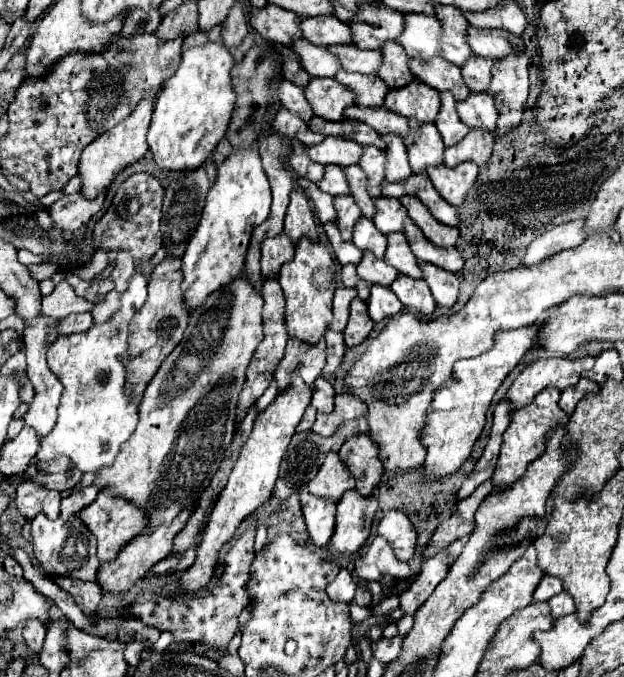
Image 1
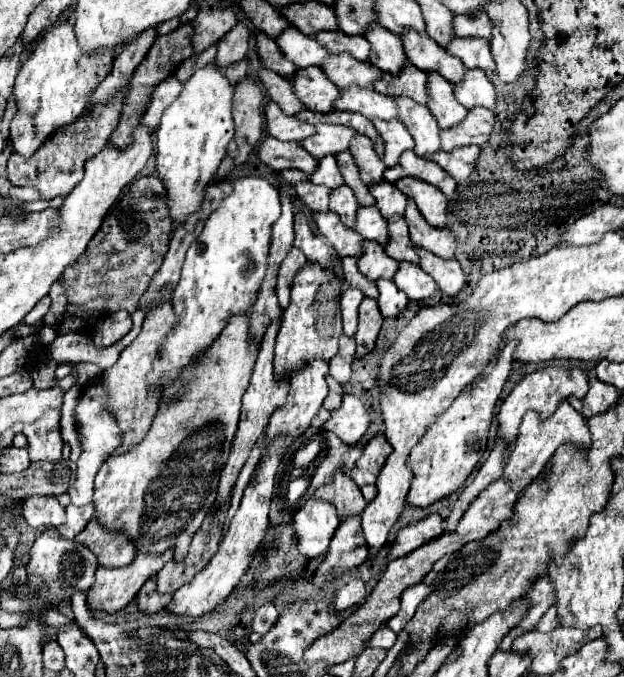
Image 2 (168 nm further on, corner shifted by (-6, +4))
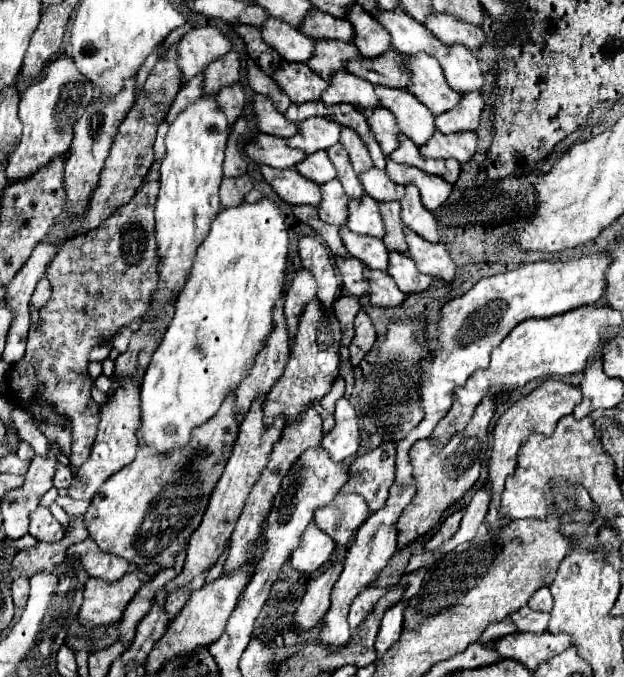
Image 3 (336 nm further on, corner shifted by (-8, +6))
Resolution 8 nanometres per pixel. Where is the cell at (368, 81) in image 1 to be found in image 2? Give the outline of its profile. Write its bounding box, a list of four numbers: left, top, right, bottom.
[321,54,383,90]

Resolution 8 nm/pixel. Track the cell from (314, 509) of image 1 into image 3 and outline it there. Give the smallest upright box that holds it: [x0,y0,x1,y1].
[291,522,335,576]

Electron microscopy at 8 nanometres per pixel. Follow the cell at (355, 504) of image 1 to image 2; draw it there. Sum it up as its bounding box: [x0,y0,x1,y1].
[315,514,369,586]

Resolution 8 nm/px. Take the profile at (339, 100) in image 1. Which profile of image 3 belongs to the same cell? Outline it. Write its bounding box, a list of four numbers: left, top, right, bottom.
[273,60,329,104]

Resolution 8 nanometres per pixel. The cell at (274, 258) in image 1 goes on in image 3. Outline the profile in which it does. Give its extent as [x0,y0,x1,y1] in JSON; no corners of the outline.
[285,268,317,340]

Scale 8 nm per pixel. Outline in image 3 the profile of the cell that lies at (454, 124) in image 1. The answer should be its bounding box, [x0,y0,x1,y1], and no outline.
[407,54,461,116]

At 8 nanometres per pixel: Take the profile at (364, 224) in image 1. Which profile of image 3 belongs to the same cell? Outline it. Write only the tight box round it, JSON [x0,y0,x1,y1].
[347,196,385,238]

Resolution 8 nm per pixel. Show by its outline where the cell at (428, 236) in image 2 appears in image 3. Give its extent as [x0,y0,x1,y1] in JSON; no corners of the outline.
[401,186,439,242]

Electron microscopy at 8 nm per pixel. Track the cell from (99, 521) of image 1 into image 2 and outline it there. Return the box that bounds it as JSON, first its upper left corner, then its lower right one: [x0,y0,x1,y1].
[75,518,137,568]

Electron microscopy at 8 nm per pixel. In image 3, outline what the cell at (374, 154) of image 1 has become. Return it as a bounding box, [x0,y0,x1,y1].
[339,128,373,174]

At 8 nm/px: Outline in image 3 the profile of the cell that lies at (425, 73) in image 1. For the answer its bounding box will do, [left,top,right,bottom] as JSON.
[373,12,447,58]

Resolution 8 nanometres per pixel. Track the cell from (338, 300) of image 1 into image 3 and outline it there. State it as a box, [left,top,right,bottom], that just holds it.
[333,296,361,346]

